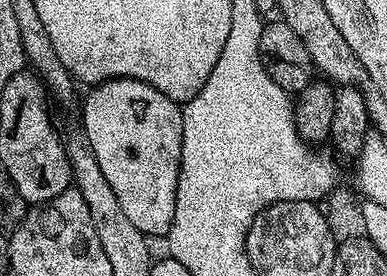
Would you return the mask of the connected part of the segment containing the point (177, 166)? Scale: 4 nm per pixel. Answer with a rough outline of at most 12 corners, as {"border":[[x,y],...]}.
{"border":[[120,79],[89,100],[100,170],[146,236],[179,213],[185,107]]}

